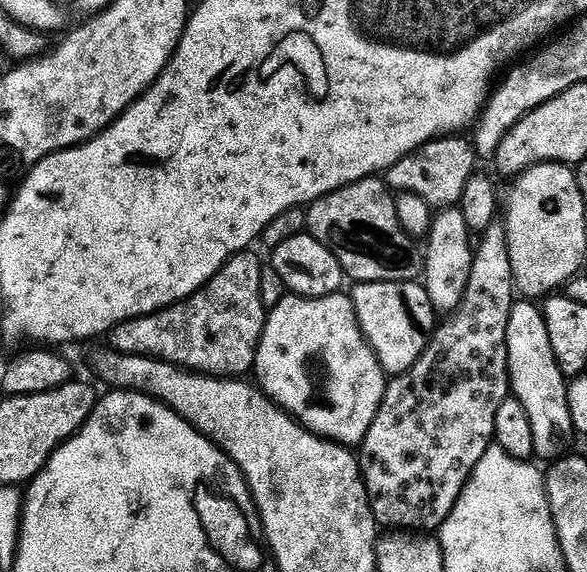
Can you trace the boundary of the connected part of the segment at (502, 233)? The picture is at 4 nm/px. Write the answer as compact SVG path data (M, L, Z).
M496 220L482 231L473 250L471 275L459 309L431 336L425 352L409 372L392 377L381 408L361 443L361 469L376 523L395 532L435 532L453 512L481 456L495 441L497 408L511 394L507 333L513 321L517 291L509 260L507 228Z

